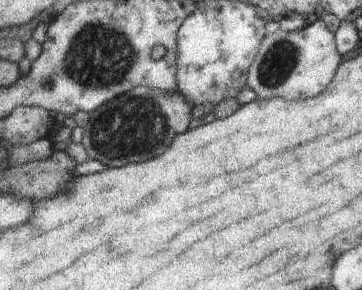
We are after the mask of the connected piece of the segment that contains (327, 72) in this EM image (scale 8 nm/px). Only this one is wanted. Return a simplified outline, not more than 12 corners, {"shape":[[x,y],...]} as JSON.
{"shape":[[323,21],[265,36],[249,68],[257,98],[321,94],[341,52]]}

